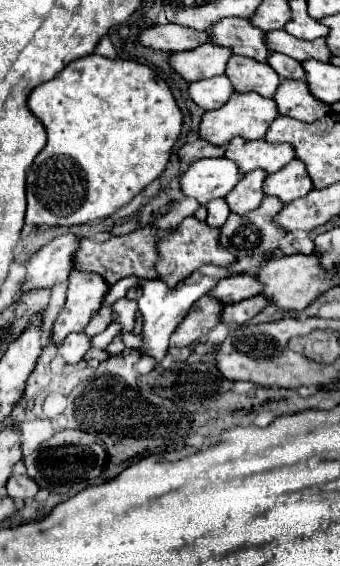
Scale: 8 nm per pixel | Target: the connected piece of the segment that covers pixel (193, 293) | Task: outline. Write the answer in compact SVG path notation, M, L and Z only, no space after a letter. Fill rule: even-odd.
M276 249L276 251L268 251L268 253L260 253L260 255L252 255L252 257L244 257L238 263L232 263L230 267L214 267L214 265L206 265L200 267L198 271L194 271L190 277L186 277L184 281L180 281L176 287L168 287L162 279L154 279L154 281L142 281L142 297L138 299L138 307L140 313L144 317L144 329L142 329L142 337L144 337L144 355L154 357L158 363L164 359L166 351L168 351L168 339L174 333L174 329L178 327L178 323L186 317L186 313L190 311L190 307L206 293L210 293L214 289L214 285L220 279L232 277L232 275L240 275L244 271L248 271L250 267L258 269L264 261L272 259L272 257L282 257L284 251Z

